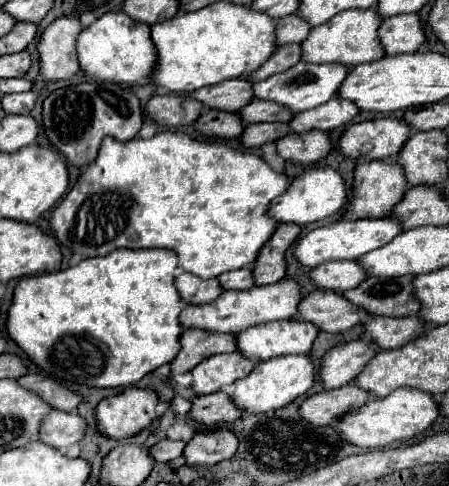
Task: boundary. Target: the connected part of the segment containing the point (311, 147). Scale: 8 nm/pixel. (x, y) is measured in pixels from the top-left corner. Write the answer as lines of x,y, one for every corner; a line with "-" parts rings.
315,130
307,134
287,134
277,142
277,154
293,164
311,166
325,158
331,150
329,134

